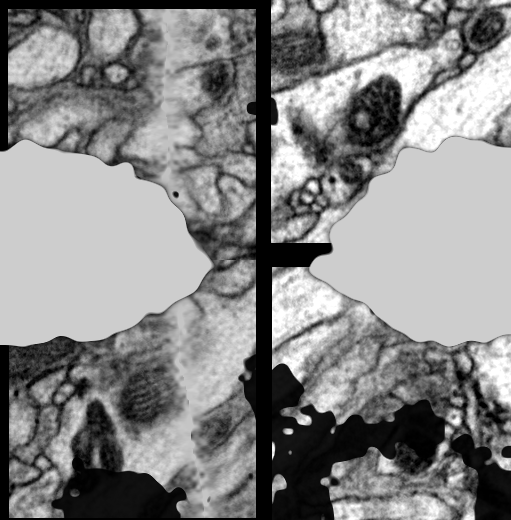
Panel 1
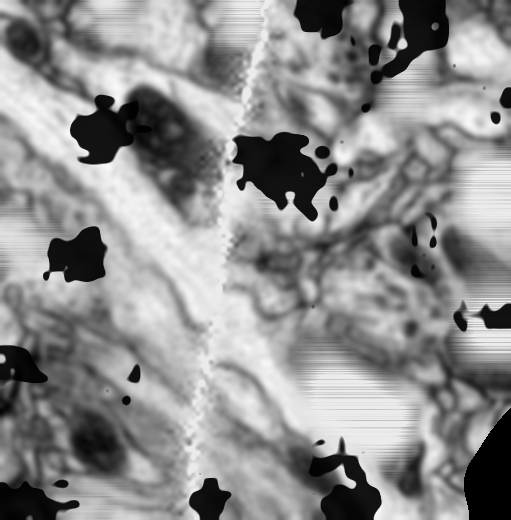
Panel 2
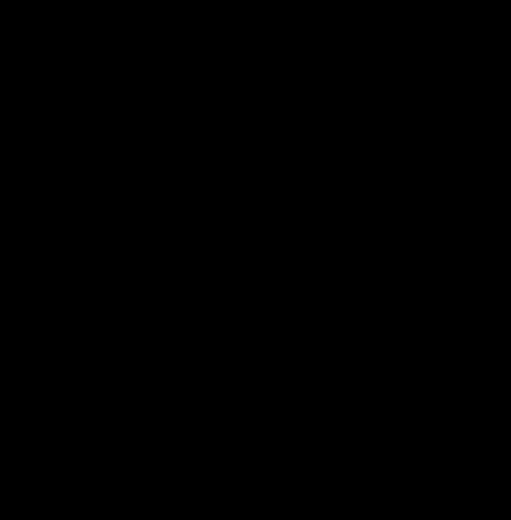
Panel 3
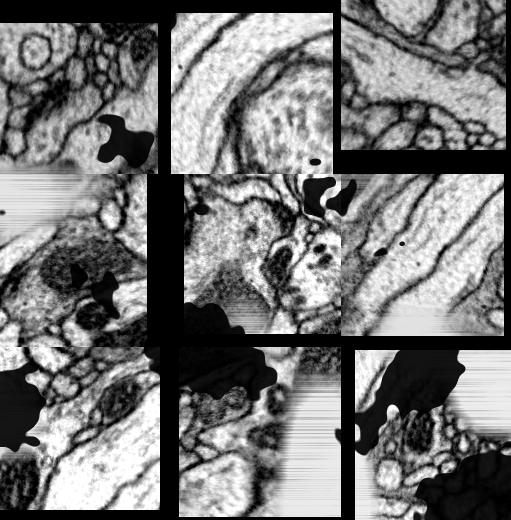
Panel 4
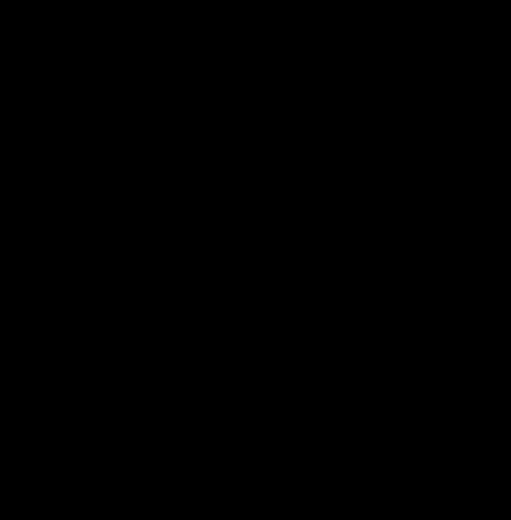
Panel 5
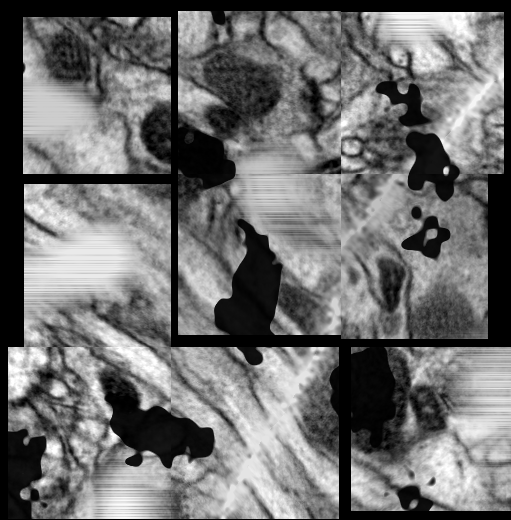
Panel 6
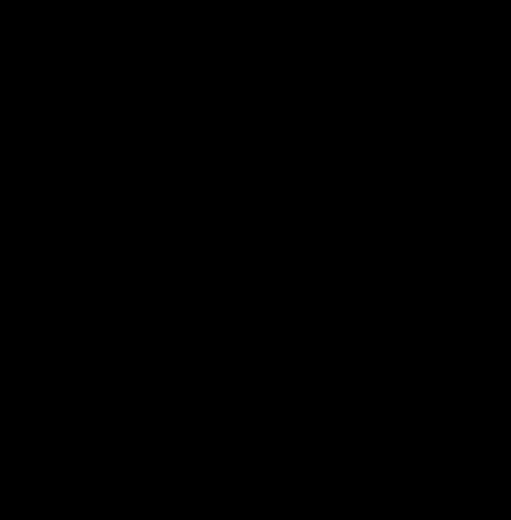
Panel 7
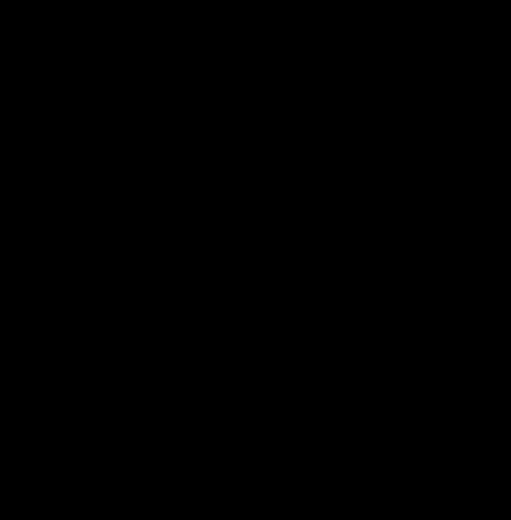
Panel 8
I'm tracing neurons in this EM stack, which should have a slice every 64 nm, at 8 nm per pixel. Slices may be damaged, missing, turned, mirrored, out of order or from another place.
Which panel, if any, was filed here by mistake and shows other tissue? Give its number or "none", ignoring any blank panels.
none

